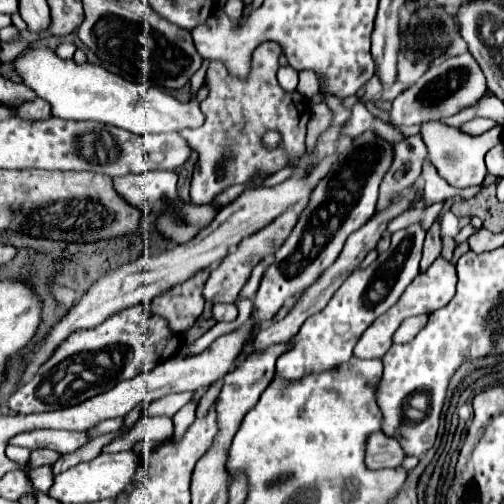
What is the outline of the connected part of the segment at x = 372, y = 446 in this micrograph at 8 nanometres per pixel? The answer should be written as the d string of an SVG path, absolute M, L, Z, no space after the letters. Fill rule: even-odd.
M372 432L372 436L366 440L366 466L370 470L380 470L380 468L398 468L402 460L406 458L404 450L400 444L384 436L382 432Z

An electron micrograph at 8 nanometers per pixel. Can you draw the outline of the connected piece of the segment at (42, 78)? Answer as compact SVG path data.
M52 48L28 50L24 56L12 62L12 68L20 76L20 82L36 92L38 98L44 98L52 108L52 116L58 118L94 120L142 136L198 128L204 122L196 100L182 104L162 88L150 86L146 82L128 82L122 76L116 76L90 62L76 64L74 60L62 60Z

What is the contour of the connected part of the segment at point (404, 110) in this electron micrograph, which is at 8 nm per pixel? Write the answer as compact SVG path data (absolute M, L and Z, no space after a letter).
M470 52L456 58L448 58L442 64L432 66L416 84L412 84L412 88L402 92L392 102L390 124L398 128L398 126L412 126L412 124L452 116L462 108L474 104L484 92L486 92L486 78Z

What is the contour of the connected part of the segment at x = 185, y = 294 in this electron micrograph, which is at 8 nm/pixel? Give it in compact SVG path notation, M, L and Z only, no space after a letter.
M198 272L196 276L176 286L174 290L156 296L150 308L154 310L154 314L164 316L174 332L186 332L194 326L194 322L204 310L204 296L202 296L204 282L206 274Z

